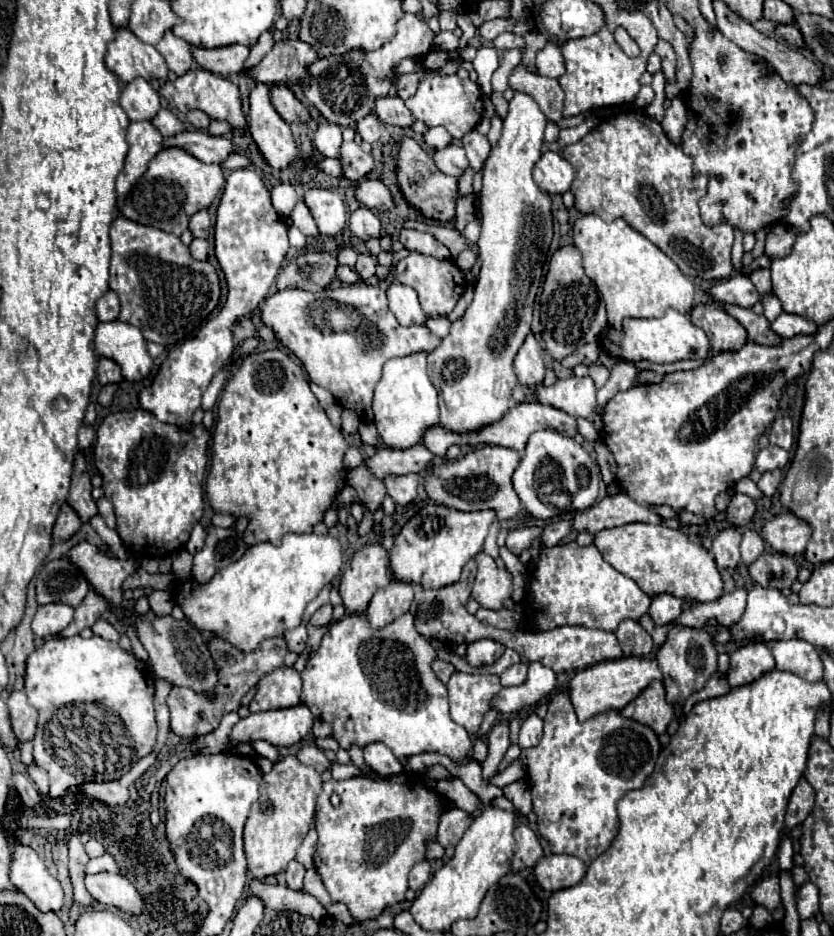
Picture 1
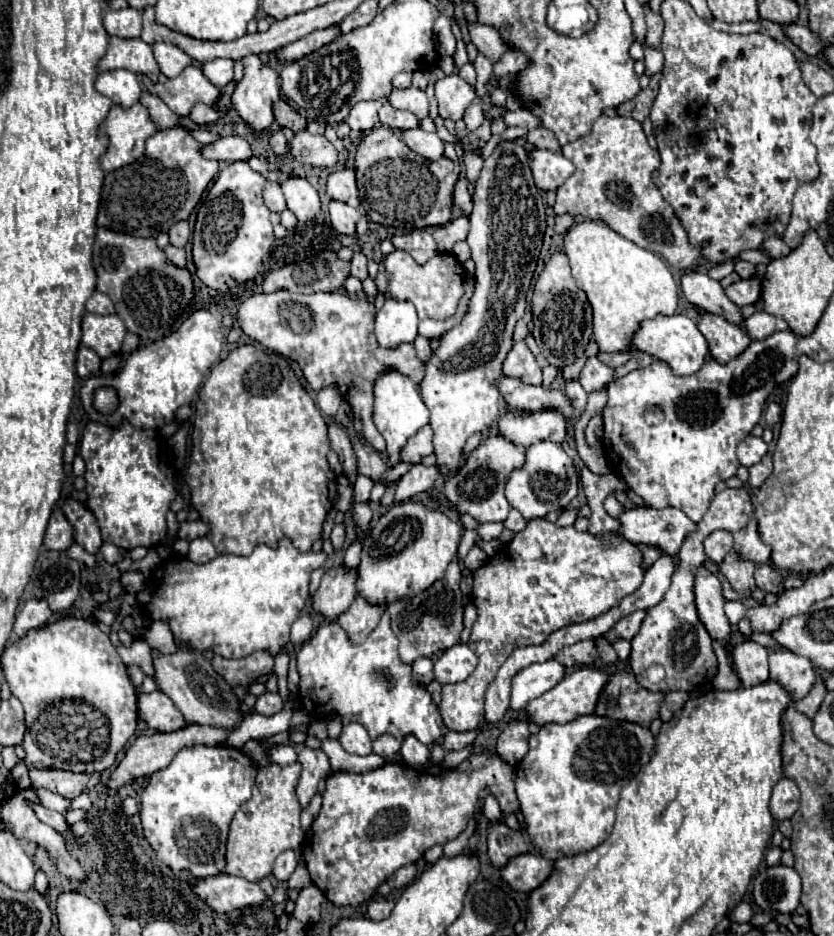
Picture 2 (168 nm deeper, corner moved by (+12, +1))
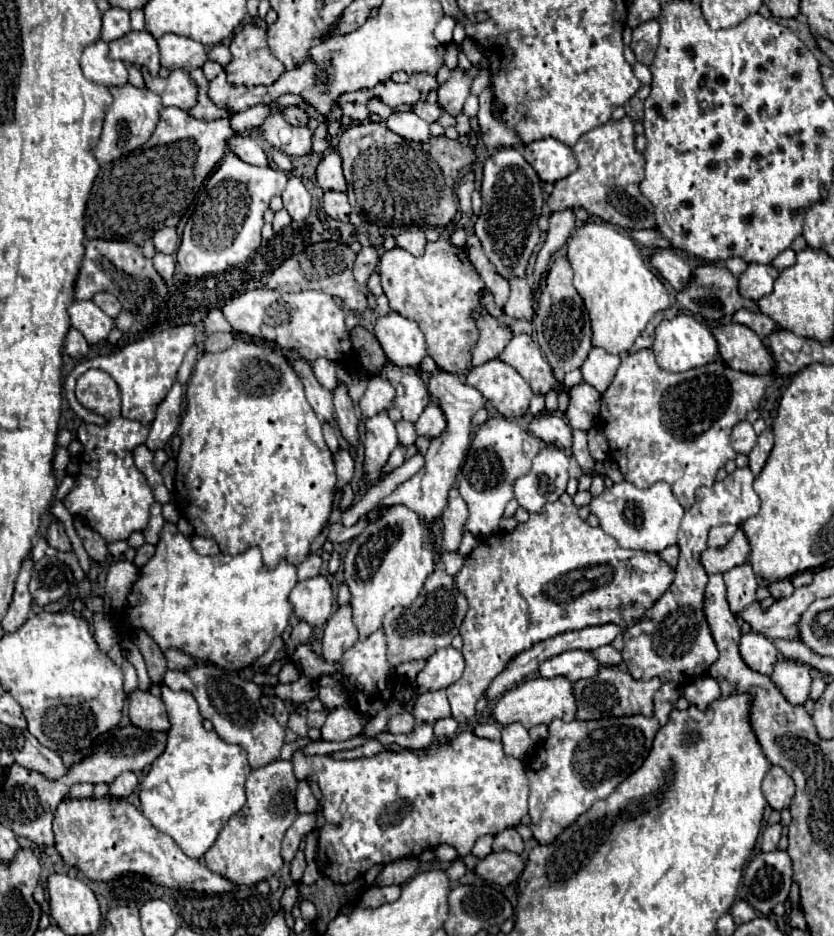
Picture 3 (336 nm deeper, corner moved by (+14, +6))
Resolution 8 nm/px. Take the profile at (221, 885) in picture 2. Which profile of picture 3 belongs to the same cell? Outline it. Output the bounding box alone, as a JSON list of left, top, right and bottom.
[54,797,236,893]

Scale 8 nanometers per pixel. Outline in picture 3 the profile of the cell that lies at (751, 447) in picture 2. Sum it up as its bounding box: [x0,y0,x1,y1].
[730,421,756,455]

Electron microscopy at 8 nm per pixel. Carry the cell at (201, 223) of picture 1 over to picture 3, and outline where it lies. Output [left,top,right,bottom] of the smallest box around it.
[152,227,180,255]

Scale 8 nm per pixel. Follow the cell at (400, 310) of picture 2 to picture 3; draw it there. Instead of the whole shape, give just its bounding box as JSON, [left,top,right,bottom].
[374,313,428,367]

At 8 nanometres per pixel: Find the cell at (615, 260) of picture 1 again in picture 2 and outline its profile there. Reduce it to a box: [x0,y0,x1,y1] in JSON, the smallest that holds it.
[564,220,679,352]

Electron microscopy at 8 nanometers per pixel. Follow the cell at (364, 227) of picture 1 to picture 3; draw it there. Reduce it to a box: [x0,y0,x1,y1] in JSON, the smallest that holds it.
[322,191,350,223]

